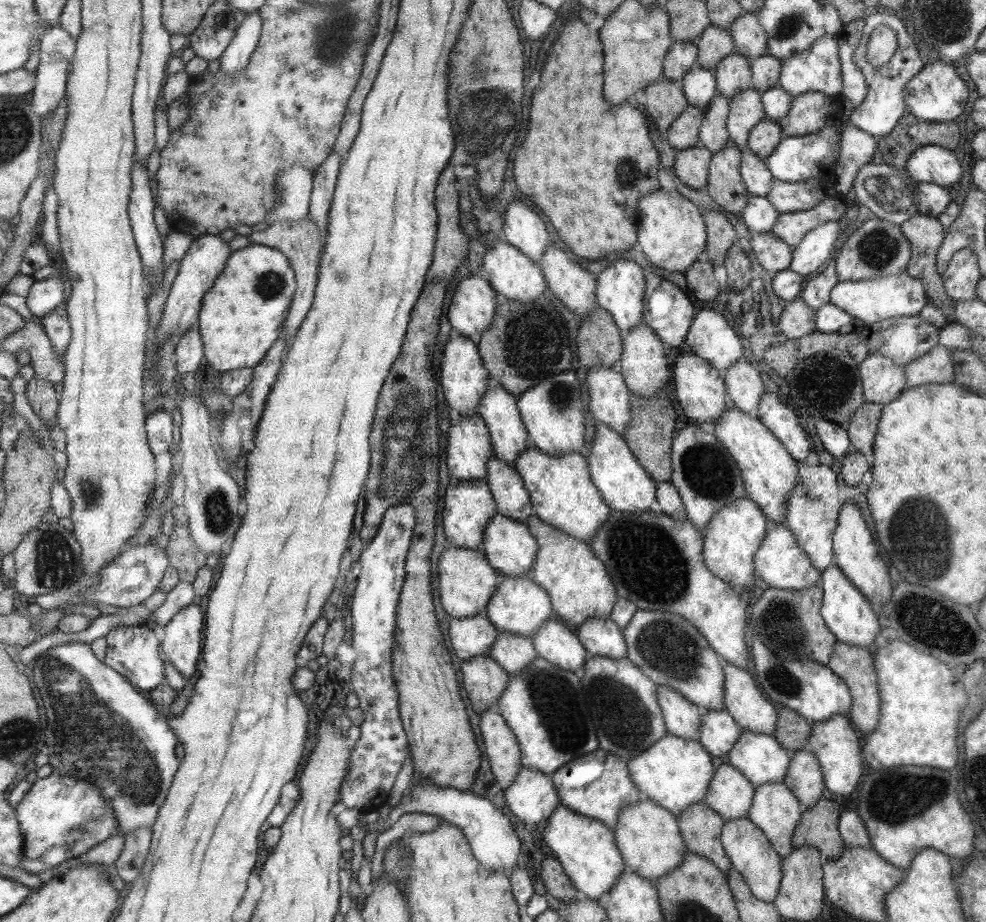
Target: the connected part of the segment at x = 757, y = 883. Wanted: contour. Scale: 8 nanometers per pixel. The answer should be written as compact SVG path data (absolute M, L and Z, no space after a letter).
M739 818L724 821L719 841L722 844L722 850L726 852L726 856L730 859L732 868L737 870L749 884L750 894L755 899L773 903L779 892L779 881L783 878L782 857L770 846L766 835L750 819Z

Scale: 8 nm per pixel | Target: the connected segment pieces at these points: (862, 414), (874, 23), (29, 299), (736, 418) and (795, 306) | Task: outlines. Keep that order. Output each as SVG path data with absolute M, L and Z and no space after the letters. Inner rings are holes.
M864 402L861 408L855 409L854 417L851 418L849 427L846 429L850 445L855 447L855 449L865 457L865 460L867 460L869 464L871 464L871 460L873 460L872 446L880 418L881 407L882 405L877 403Z
M879 8L866 13L860 42L857 43L857 49L853 51L853 64L861 70L861 74L863 74L863 78L867 83L867 92L862 103L851 111L847 120L849 120L849 124L853 124L855 128L859 128L859 130L863 130L863 132L867 132L867 134L878 139L889 134L905 114L906 103L903 102L903 88L905 88L907 82L909 82L911 78L914 78L915 74L918 74L919 70L922 70L925 66L923 62L921 62L917 48L911 41L910 29L906 26L900 14L887 13ZM881 24L895 31L897 48L895 48L893 56L887 60L885 66L871 66L871 64L865 62L867 41L869 41L869 35L871 35L873 29Z
M58 269L47 280L36 281L26 296L26 306L30 312L42 319L58 308L64 302L65 284L63 282L63 274Z
M731 405L707 429L726 447L731 458L738 464L747 498L757 504L771 522L785 523L787 501L797 483L799 470L786 447L755 416L744 414Z
M795 297L786 302L776 322L787 339L805 338L814 330L815 311L803 299Z

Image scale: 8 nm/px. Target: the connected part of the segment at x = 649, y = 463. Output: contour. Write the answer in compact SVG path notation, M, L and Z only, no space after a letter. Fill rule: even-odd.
M661 390L654 397L630 397L630 422L626 425L621 437L626 441L630 451L645 468L646 472L655 479L655 482L670 481L671 471L671 445L673 444L673 420L675 412L666 392Z

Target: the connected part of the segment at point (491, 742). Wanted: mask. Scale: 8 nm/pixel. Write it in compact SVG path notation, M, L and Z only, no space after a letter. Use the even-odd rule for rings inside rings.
M495 709L479 714L479 730L491 772L499 788L505 790L515 781L515 775L522 767L518 741Z

